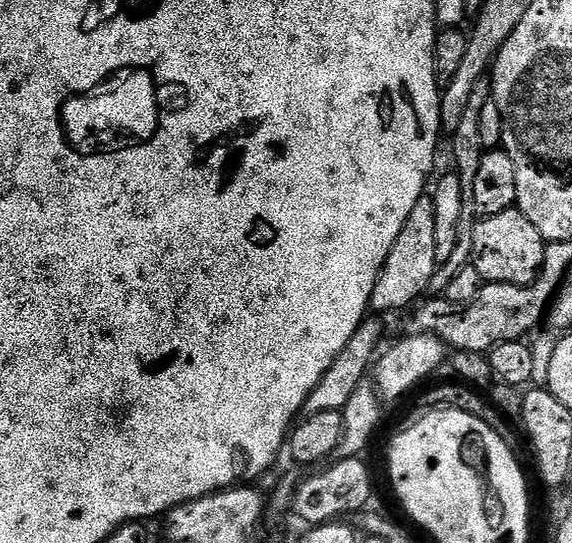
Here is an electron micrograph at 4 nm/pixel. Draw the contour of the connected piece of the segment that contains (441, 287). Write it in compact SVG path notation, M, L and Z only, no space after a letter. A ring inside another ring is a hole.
M489 75L481 77L473 87L472 97L468 102L468 109L465 110L464 118L457 127L457 131L451 135L453 141L453 159L455 161L454 168L461 179L461 214L460 226L457 227L457 247L453 247L453 255L449 255L449 259L445 259L445 263L435 270L433 279L431 280L430 292L435 295L446 294L449 283L453 283L453 275L457 275L457 271L461 271L461 267L470 265L471 252L473 251L473 231L479 218L476 215L477 203L474 200L474 180L477 179L477 168L480 167L481 159L484 155L484 147L481 143L481 112L485 107L485 103L492 100L492 83Z

